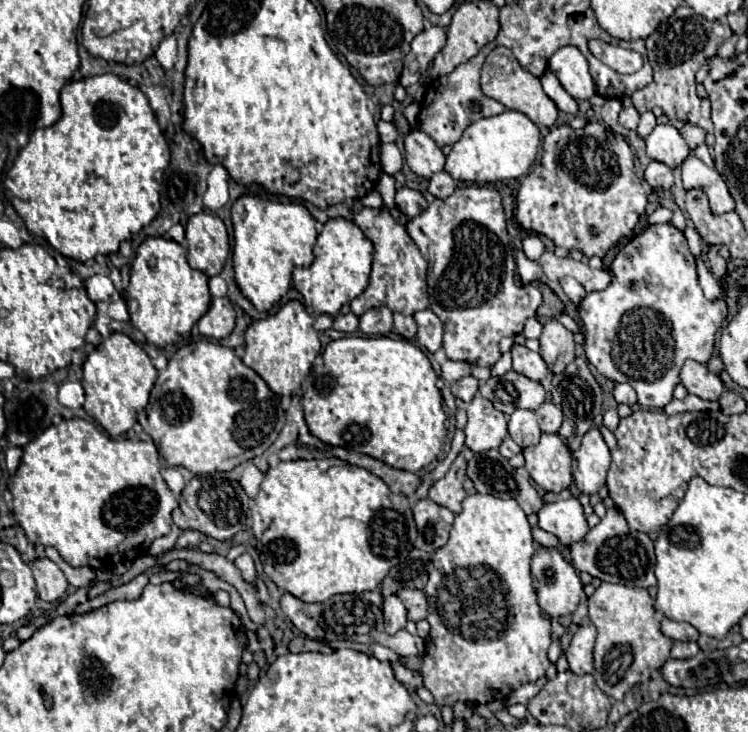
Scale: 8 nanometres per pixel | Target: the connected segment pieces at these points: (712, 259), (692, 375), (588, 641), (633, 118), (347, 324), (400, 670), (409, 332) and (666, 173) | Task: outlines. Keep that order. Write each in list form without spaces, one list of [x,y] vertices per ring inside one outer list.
[[[719,244],[710,246],[707,254],[711,272],[718,279],[721,279],[727,274],[727,261],[719,255],[720,248],[721,245]]]
[[[695,360],[685,362],[681,370],[681,384],[687,388],[689,394],[695,394],[703,400],[719,400],[725,392],[725,384],[721,382],[721,378]]]
[[[583,624],[573,634],[571,646],[567,648],[567,662],[575,674],[591,674],[593,672],[593,646],[597,638],[597,628],[593,624]]]
[[[625,106],[619,114],[619,124],[629,128],[629,130],[635,130],[637,124],[639,124],[639,112],[635,110],[635,106]]]
[[[353,312],[337,314],[335,322],[333,322],[333,328],[339,330],[339,332],[355,332],[359,328],[359,318]]]
[[[393,662],[393,672],[395,672],[397,680],[403,682],[407,688],[417,688],[417,686],[423,684],[419,672],[415,672],[415,670],[407,670],[407,668],[401,666],[399,662]]]
[[[395,314],[395,332],[407,340],[415,340],[417,336],[417,322],[413,316],[405,316],[405,314]]]
[[[651,160],[649,166],[645,168],[645,180],[651,184],[651,188],[661,190],[661,188],[671,188],[673,186],[673,172],[669,166]]]

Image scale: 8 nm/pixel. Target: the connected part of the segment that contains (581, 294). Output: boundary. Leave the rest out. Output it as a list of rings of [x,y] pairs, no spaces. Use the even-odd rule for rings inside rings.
[[[564,277],[560,281],[560,284],[568,298],[576,304],[579,304],[579,302],[587,295],[583,286],[572,277]]]

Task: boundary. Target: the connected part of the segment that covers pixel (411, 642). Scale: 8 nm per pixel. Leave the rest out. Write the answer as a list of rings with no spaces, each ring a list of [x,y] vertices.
[[[402,629],[396,634],[396,654],[400,657],[423,656],[426,652],[426,645],[423,638],[411,636],[406,630]]]

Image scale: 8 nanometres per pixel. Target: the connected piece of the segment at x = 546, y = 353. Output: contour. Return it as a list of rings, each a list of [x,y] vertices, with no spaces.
[[[557,320],[545,322],[539,342],[541,342],[541,356],[553,374],[563,372],[565,366],[575,360],[573,332],[569,332]]]

